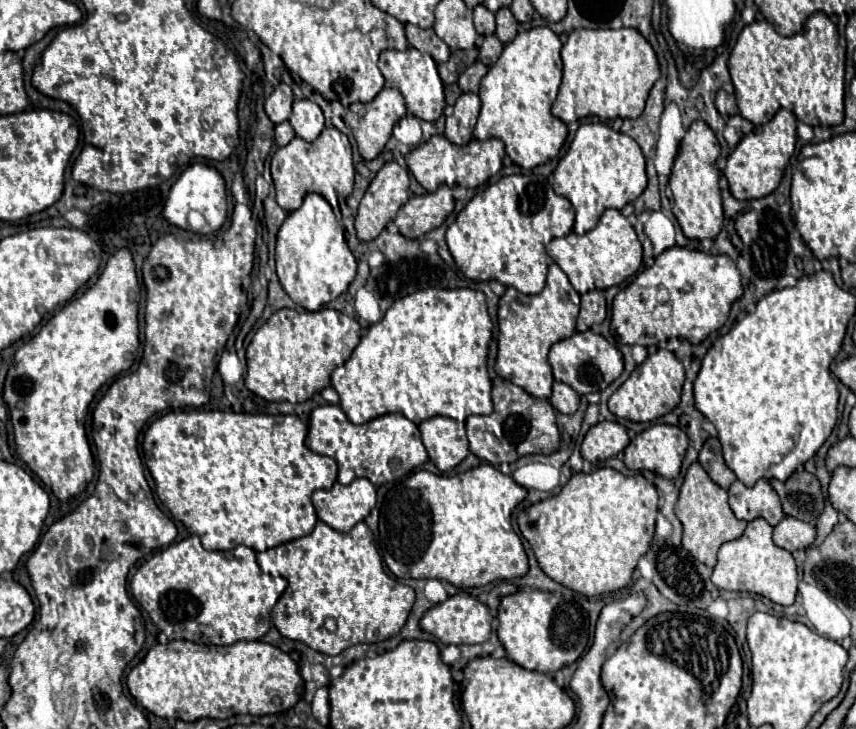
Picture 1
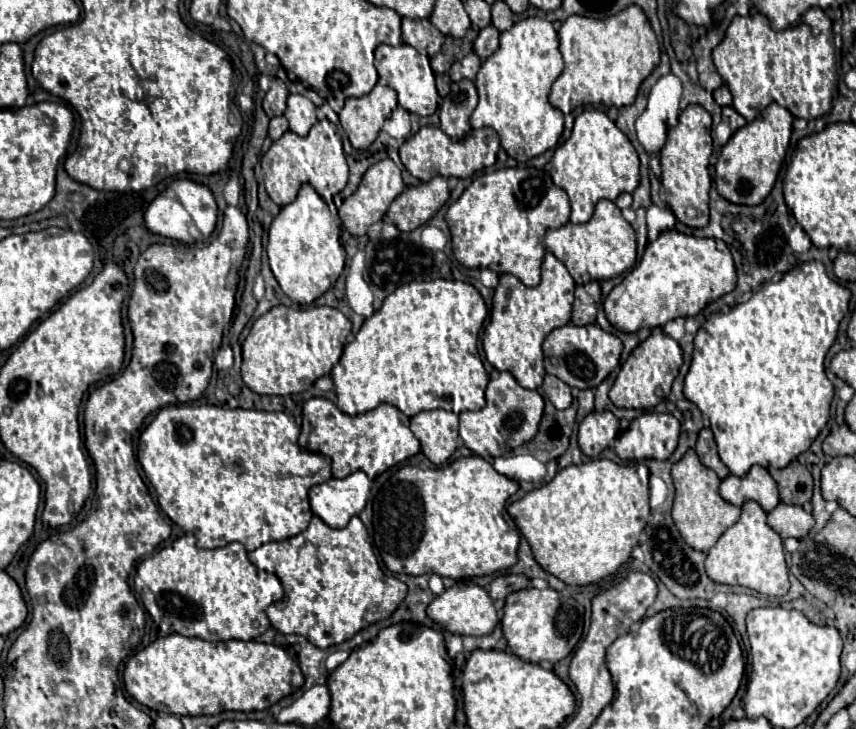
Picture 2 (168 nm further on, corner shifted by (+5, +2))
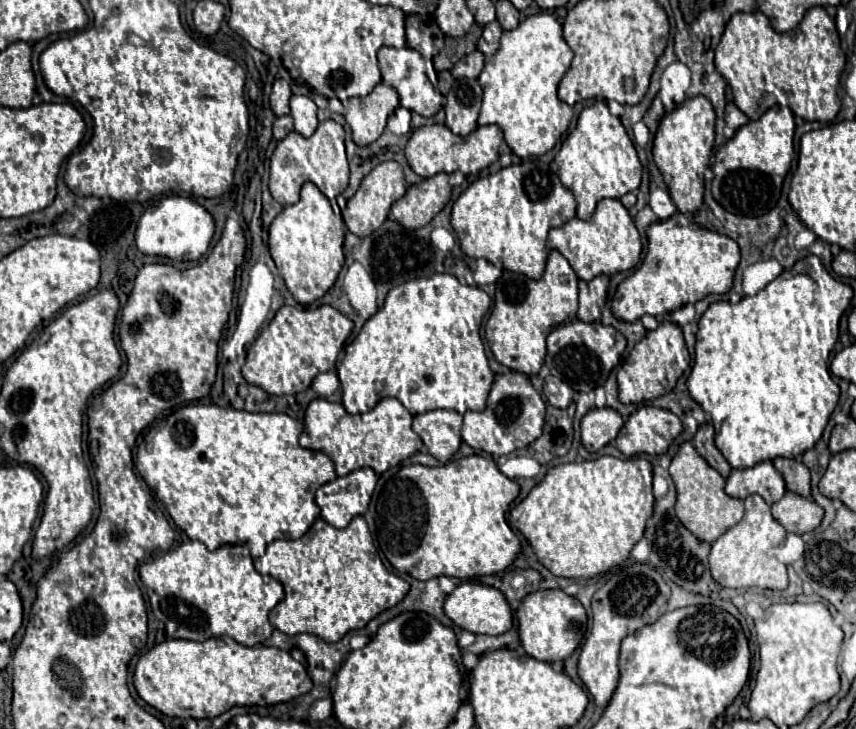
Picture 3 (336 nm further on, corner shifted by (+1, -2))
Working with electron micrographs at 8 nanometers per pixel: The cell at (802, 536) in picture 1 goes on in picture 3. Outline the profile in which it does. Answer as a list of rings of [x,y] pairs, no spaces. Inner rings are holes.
[[[788,490],[782,500],[772,504],[772,514],[788,532],[804,534],[812,532],[822,522],[824,510],[812,498],[804,498]]]

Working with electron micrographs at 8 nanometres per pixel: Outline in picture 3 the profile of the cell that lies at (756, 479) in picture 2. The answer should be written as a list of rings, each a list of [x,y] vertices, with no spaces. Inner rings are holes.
[[[770,460],[758,462],[750,468],[732,468],[726,478],[726,494],[734,498],[746,498],[748,494],[760,494],[768,504],[778,502],[786,494],[782,474]]]

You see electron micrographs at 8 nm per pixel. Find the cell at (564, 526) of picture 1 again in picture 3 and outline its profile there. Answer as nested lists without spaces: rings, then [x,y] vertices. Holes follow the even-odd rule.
[[[600,456],[596,460],[552,466],[530,494],[510,510],[510,524],[524,534],[538,560],[562,578],[592,578],[622,564],[634,544],[644,536],[646,520],[652,516],[652,464],[646,458],[620,460]]]

